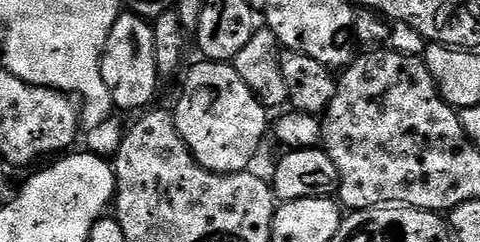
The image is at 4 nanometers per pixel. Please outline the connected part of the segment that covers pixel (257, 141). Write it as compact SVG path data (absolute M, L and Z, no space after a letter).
M201 60L186 74L186 83L182 86L182 95L178 98L178 107L172 110L174 127L184 140L193 158L213 174L240 174L254 158L254 153L262 146L262 137L268 134L267 107L252 93L248 84L240 80L233 65L228 62Z

